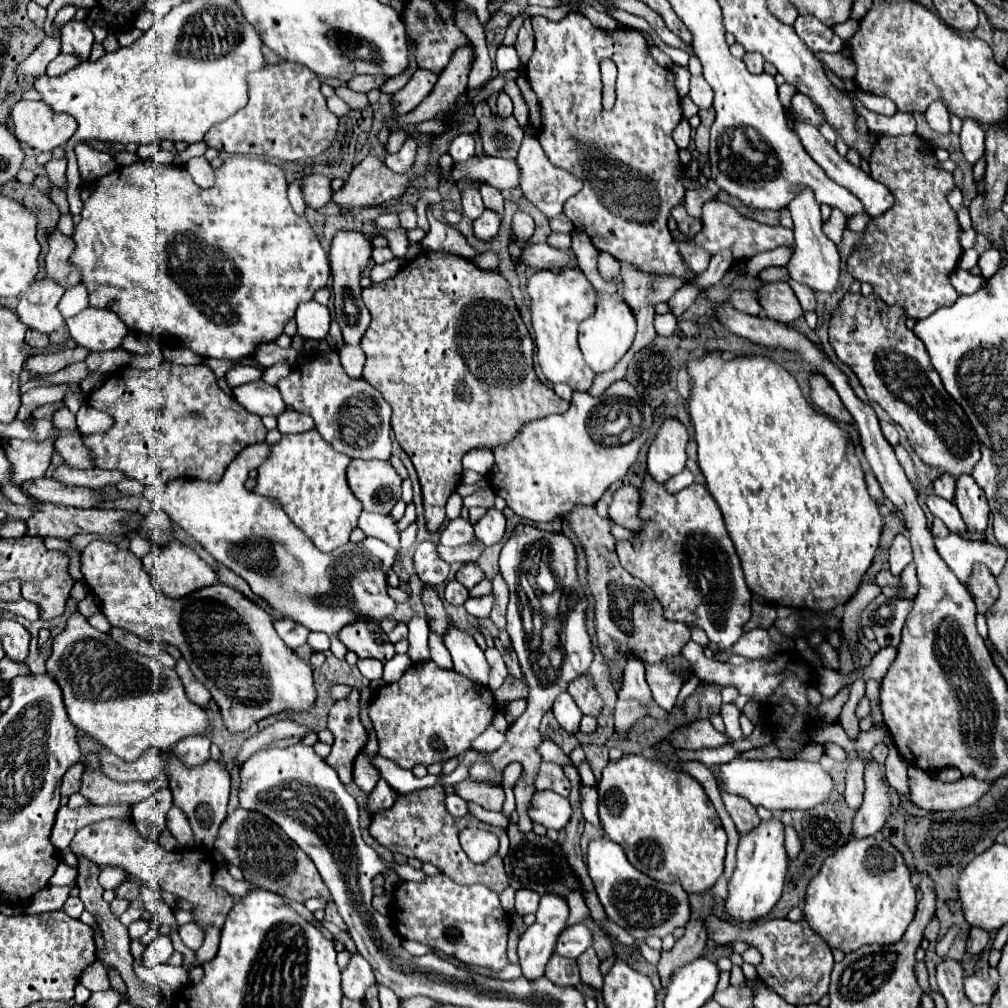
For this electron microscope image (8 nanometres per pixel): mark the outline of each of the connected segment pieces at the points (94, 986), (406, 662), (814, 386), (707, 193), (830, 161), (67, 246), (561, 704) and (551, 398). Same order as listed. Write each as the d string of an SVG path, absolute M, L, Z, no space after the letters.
M95 960L91 966L87 966L81 976L79 976L79 982L89 988L91 992L97 992L97 990L109 990L109 976L107 976L107 968Z
M396 654L384 664L382 679L385 683L399 680L411 664L413 662L407 654Z
M815 374L811 378L811 398L831 418L835 418L839 422L851 422L851 414L847 412L847 408L839 400L837 392L833 390L833 386L825 380L825 376Z
M707 182L707 186L703 186L701 190L689 190L685 194L685 208L691 216L699 218L701 216L701 206L707 202L707 200L713 200L713 194L717 194L719 188L715 182Z
M795 124L795 128L797 128L797 134L799 134L799 138L801 138L805 150L809 152L809 156L829 174L829 178L833 178L837 184L841 184L841 186L847 188L853 196L857 196L869 216L881 216L881 214L885 214L887 210L893 208L895 198L893 198L893 194L887 190L887 186L875 182L875 180L873 180L867 172L863 172L859 166L853 166L851 162L847 162L847 158L839 156L839 152L835 150L835 146L829 144L829 142L821 136L819 130L813 130L813 126L797 126L797 124Z
M55 228L53 234L49 236L49 254L45 258L45 268L47 278L53 278L67 288L75 286L81 280L79 268L71 264L73 250L75 250L73 236L65 236L61 234L59 228Z
M563 692L555 698L553 714L555 714L555 718L557 718L557 722L561 724L563 730L567 730L569 734L579 732L579 722L583 718L583 712L577 708L575 700L567 692Z
M425 250L417 258L409 260L399 270L397 276L365 288L363 290L363 302L369 308L371 318L373 318L369 330L361 338L361 348L363 348L365 356L367 356L367 362L365 362L365 368L363 368L363 378L371 386L375 386L393 408L391 428L395 432L395 438L397 438L399 446L409 454L409 458L411 458L411 462L413 462L413 466L415 466L415 470L419 474L419 482L421 482L421 488L423 488L423 506L425 506L427 530L435 532L441 526L441 522L445 520L445 502L447 502L447 498L461 484L461 458L469 450L473 450L473 448L495 448L495 446L501 446L505 442L511 442L521 432L521 428L527 422L545 418L549 414L565 414L567 408L569 408L569 402L561 400L549 386L545 386L537 378L537 374L533 370L533 358L531 358L533 356L533 340L531 340L529 330L523 324L521 314L519 314L519 310L517 310L517 306L513 302L513 296L511 296L511 290L507 286L507 280L501 274L497 274L497 272L481 270L471 260L455 256L455 254L449 254L449 252L443 252L443 250Z

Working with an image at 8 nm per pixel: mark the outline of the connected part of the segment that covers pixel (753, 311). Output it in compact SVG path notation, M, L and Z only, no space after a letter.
M735 290L729 298L729 304L739 310L739 312L745 312L745 314L751 314L751 316L759 316L761 314L761 304L759 304L759 298L755 292L751 290Z

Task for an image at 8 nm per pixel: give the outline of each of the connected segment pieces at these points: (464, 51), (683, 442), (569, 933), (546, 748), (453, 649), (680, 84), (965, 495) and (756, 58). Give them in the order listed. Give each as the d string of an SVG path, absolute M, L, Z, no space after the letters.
M471 44L459 46L453 52L445 70L439 74L439 80L431 94L413 112L397 116L399 128L403 128L405 124L419 124L431 120L433 114L437 114L437 110L445 110L445 106L449 106L449 102L453 102L457 94L463 94L467 88L467 76L471 72L473 60L475 60L473 46Z
M665 420L657 432L657 438L649 446L647 470L649 474L665 484L671 476L687 468L687 430L677 420Z
M575 924L561 932L555 952L565 958L579 958L587 948L593 948L593 932L585 924Z
M545 740L545 742L541 742L539 746L537 746L537 752L541 754L541 758L543 760L547 760L547 762L555 762L555 764L571 764L571 760L567 758L567 754L563 754L563 750L557 746L557 744L553 744L553 742L549 742L549 740Z
M451 628L443 636L443 642L445 642L447 650L451 652L453 670L457 674L469 678L475 684L489 686L491 666L483 654L483 650L475 644L475 640L467 632L463 632L459 628Z
M675 64L673 68L671 68L671 72L675 74L675 82L677 82L677 92L679 92L681 96L685 96L685 94L689 92L689 76L691 76L691 74L689 74L689 72L685 70L685 68L677 66L677 64Z
M961 476L957 480L955 502L967 524L967 532L985 534L989 520L989 506L985 502L985 494L981 494L981 488L975 484L971 476Z
M747 52L747 54L743 56L743 62L745 62L745 66L747 66L747 70L749 70L751 74L761 74L761 72L763 72L765 60L763 60L763 56L761 56L759 52Z

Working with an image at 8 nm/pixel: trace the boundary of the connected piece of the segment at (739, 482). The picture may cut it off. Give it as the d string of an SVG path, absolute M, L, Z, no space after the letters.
M707 352L701 358L689 358L685 362L687 372L691 376L691 390L689 390L689 416L695 426L695 440L699 444L699 468L705 476L707 490L719 504L723 512L723 520L727 532L735 544L737 556L741 560L745 580L749 588L767 602L777 602L785 606L809 608L813 612L827 612L833 610L837 604L845 604L861 584L861 576L871 566L873 556L879 548L879 538L883 534L883 516L879 512L877 502L867 492L865 474L861 468L859 458L855 456L853 440L845 430L841 430L835 422L827 416L819 414L803 396L797 380L777 362L765 356L735 356L733 360L725 362L721 352Z

